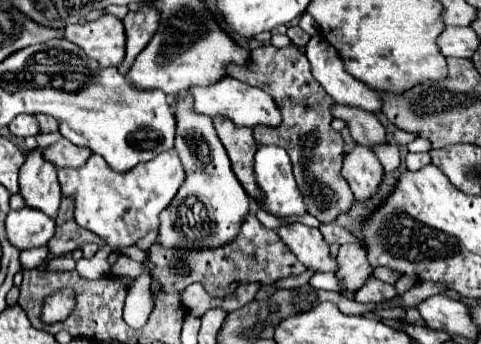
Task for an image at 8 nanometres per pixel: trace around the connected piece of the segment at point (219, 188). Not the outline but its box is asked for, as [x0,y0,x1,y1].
[156,105,250,249]

